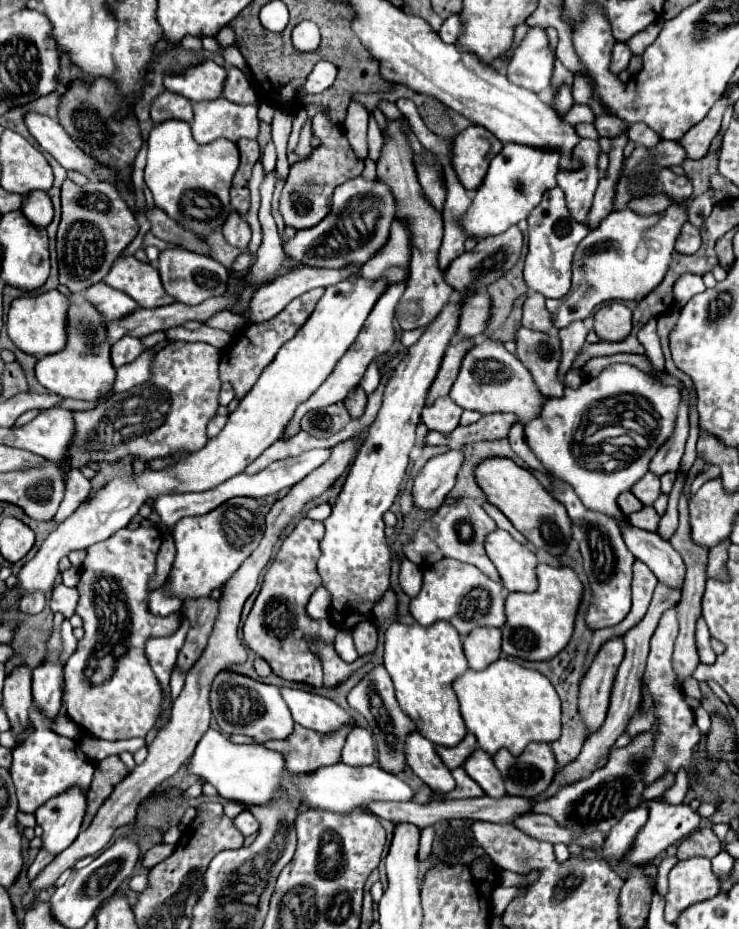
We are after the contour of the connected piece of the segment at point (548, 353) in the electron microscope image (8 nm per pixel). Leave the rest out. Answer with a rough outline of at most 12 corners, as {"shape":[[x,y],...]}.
{"shape":[[515,329],[517,357],[547,397],[561,397],[557,333]]}

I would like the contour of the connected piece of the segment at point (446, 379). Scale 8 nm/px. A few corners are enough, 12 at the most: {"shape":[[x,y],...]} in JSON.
{"shape":[[471,341],[449,345],[425,407],[445,397],[457,377],[461,357]]}

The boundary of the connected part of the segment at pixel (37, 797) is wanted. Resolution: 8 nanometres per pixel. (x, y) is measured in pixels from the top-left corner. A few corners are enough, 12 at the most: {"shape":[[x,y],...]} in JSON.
{"shape":[[29,709],[33,731],[13,749],[19,811],[79,787],[95,763],[55,717]]}

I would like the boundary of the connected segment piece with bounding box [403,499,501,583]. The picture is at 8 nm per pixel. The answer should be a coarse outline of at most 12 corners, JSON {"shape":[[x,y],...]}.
{"shape":[[475,499],[441,505],[403,547],[419,567],[451,557],[501,583],[485,553],[495,521]]}

